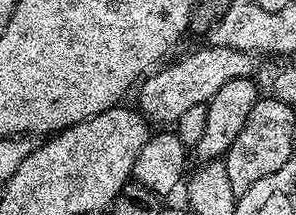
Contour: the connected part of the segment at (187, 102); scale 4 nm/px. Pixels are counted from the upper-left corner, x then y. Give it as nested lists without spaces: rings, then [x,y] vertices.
[[[205,47],[199,52],[190,53],[183,60],[176,61],[175,64],[167,63],[151,71],[141,81],[137,89],[139,92],[136,107],[147,121],[155,125],[158,123],[158,126],[173,125],[180,118],[180,114],[184,114],[184,110],[189,110],[192,106],[209,104],[216,90],[232,82],[232,78],[250,76],[253,73],[255,57],[251,53],[241,52],[235,48]]]

